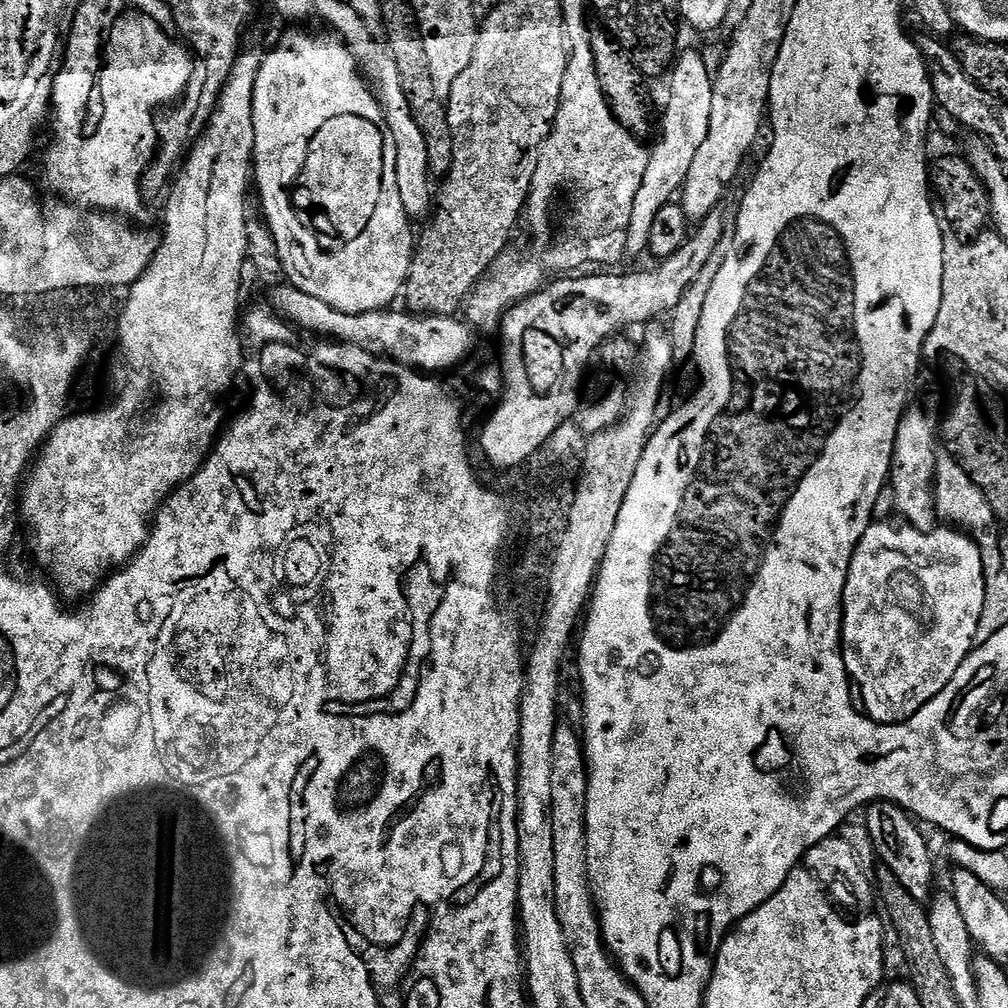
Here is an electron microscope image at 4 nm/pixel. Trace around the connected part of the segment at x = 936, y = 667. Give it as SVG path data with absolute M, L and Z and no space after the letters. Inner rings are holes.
M873 522L862 534L848 567L842 601L844 665L859 695L864 695L863 711L878 724L901 724L934 699L971 654L980 620L985 619L982 554L972 537L952 526L925 530L895 523Z

